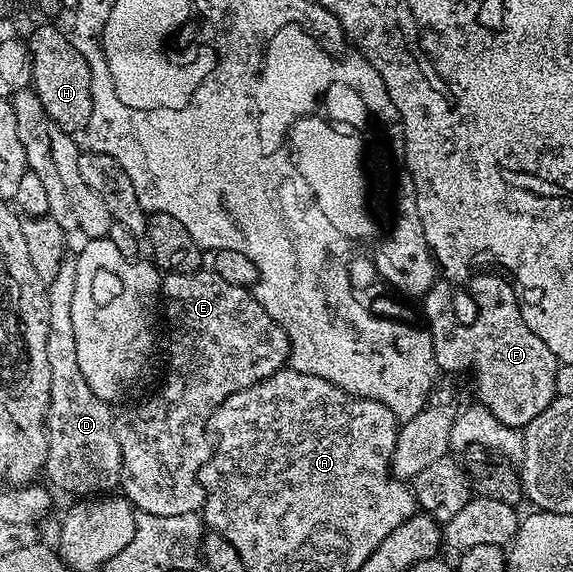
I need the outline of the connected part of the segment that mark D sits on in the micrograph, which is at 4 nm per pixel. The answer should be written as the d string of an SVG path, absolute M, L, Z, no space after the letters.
M75 259L62 260L56 278L47 285L48 296L48 345L45 347L49 368L49 409L46 411L46 454L43 464L47 481L61 493L78 498L98 496L115 491L124 475L120 444L114 433L114 412L111 405L100 400L84 379L77 361L76 336L72 327L72 295L76 286Z

